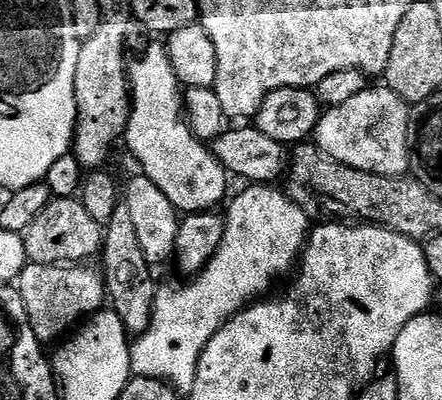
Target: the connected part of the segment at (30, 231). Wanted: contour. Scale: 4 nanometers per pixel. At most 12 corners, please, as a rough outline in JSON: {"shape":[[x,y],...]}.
{"shape":[[51,197],[22,235],[36,265],[82,264],[104,227],[77,197]]}

